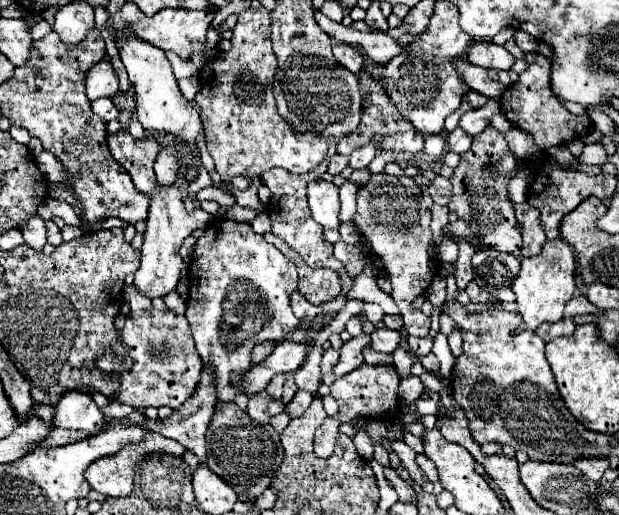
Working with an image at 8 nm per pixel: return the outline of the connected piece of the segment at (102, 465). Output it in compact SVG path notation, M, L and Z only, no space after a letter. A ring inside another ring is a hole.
M150 433L142 443L136 443L132 447L124 447L120 453L112 455L112 457L102 457L98 459L96 463L92 463L88 467L88 471L84 473L84 477L88 479L88 483L92 485L92 489L100 491L102 495L106 497L128 497L132 495L134 491L134 471L136 471L136 465L152 455L152 453L168 453L168 455L176 455L176 457L184 457L186 455L186 447L182 447L178 441L174 439L168 439L160 433Z

